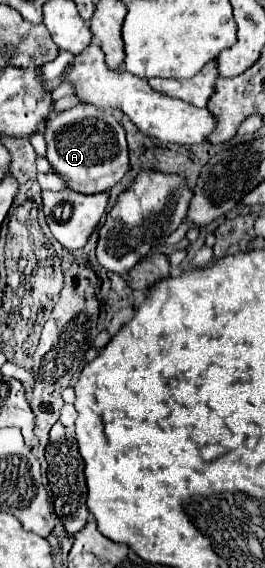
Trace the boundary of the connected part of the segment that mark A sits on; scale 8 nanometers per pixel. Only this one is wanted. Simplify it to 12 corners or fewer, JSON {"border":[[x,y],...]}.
{"border":[[90,104],[46,124],[48,162],[80,194],[128,172],[120,122]]}

